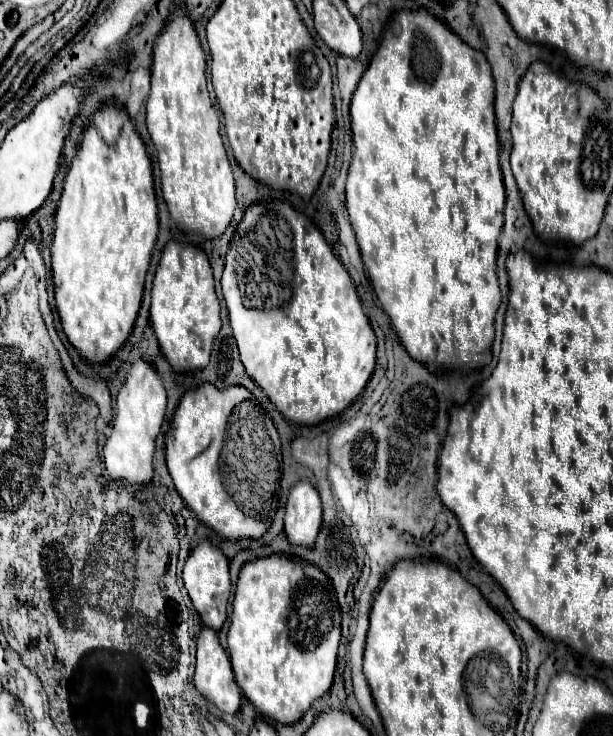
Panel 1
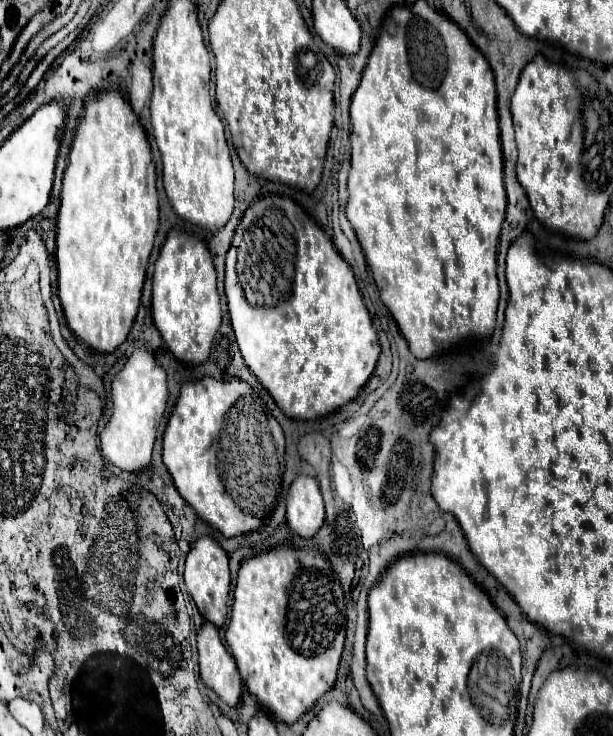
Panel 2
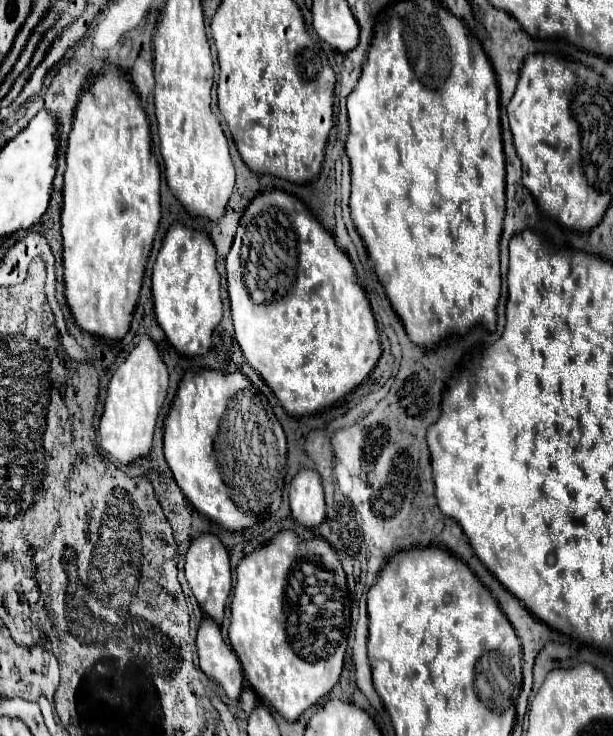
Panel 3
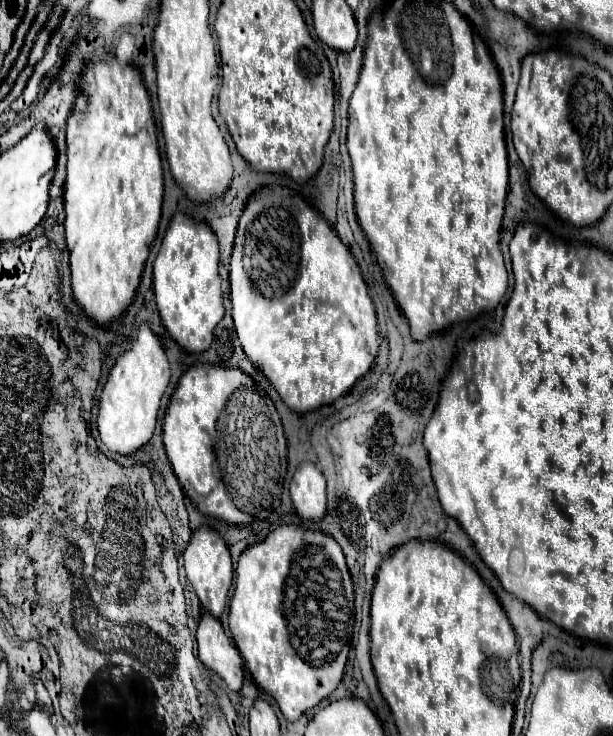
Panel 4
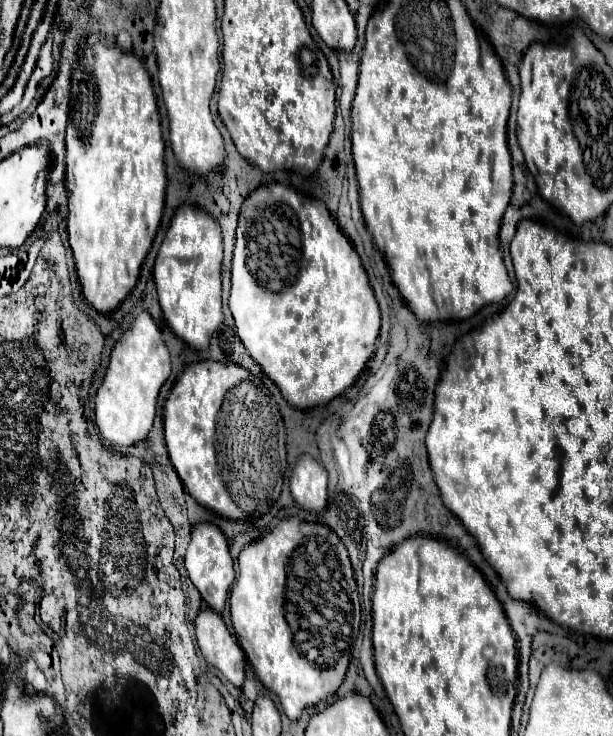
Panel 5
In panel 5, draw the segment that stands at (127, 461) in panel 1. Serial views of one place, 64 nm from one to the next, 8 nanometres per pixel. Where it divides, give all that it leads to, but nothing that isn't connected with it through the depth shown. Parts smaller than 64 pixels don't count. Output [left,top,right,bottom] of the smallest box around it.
[96,312,170,446]

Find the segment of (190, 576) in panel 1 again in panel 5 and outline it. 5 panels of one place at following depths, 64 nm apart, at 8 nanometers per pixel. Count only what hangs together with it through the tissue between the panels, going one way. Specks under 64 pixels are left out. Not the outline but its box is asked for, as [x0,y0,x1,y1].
[184,522,234,614]

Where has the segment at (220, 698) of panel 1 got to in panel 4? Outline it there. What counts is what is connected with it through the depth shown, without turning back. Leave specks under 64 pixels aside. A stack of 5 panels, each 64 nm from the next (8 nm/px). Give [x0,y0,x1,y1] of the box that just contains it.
[196,612,244,692]

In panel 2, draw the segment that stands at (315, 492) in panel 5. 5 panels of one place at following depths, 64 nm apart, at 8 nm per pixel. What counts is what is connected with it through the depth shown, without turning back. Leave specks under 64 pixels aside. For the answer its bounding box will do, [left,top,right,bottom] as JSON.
[286,476,324,538]

